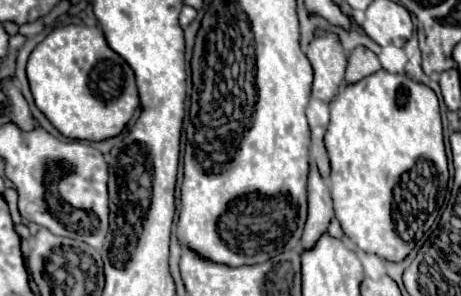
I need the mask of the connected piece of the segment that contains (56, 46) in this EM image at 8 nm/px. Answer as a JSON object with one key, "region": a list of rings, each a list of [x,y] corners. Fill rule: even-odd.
{"region":[[[66,25],[54,29],[32,51],[26,71],[36,107],[66,139],[104,141],[116,137],[140,105],[134,71],[108,47],[100,27]]]}

